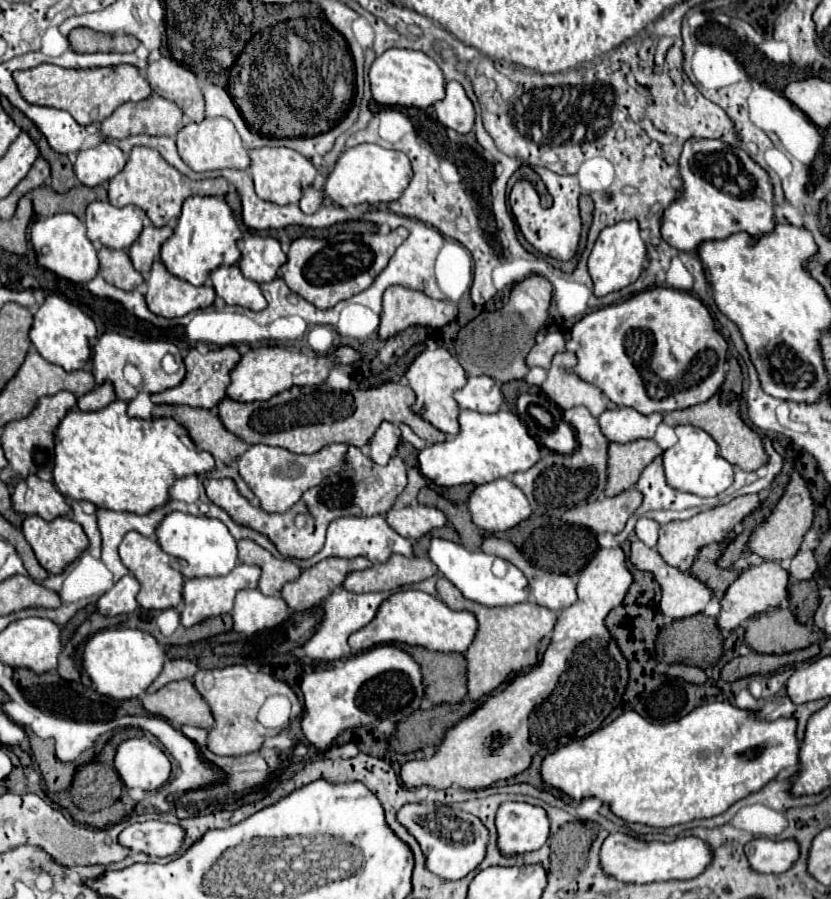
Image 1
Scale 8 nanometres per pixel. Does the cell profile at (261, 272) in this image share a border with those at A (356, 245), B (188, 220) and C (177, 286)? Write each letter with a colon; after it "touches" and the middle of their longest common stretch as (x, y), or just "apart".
A: touches (283, 264)
B: touches (238, 247)
C: apart

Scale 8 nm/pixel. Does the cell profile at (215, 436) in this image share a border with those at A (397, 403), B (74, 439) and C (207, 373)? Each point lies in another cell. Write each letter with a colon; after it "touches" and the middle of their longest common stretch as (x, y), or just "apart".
A: touches (229, 430)
B: touches (188, 436)
C: touches (185, 404)

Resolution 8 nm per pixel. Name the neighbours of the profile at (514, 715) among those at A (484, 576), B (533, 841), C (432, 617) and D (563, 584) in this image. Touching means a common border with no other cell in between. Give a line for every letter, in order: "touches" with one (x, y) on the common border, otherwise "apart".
A: apart
B: apart
C: apart
D: touches (576, 599)

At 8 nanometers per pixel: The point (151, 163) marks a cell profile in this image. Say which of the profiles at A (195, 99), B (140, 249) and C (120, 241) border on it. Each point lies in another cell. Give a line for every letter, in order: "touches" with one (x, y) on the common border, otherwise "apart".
A: apart
B: touches (160, 226)
C: touches (126, 205)

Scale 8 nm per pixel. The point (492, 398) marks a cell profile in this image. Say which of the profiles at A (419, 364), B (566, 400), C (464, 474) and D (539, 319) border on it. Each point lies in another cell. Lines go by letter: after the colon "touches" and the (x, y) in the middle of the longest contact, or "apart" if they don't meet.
A: touches (456, 391)
B: apart
C: touches (483, 412)
D: touches (487, 375)

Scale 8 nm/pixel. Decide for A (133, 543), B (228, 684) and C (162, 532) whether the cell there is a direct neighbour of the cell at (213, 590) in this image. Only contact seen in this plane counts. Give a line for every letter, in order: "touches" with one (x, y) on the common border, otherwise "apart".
A: touches (182, 594)
B: apart
C: touches (214, 575)

